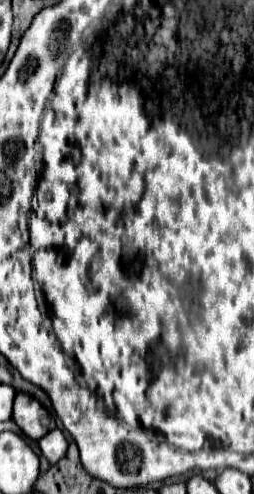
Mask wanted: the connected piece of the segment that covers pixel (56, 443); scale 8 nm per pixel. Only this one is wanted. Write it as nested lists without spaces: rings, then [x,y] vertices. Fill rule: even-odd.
[[[53,429],[51,433],[47,433],[41,441],[39,441],[39,449],[45,455],[45,459],[55,465],[61,457],[65,457],[67,451],[67,441],[65,435],[59,429]]]

